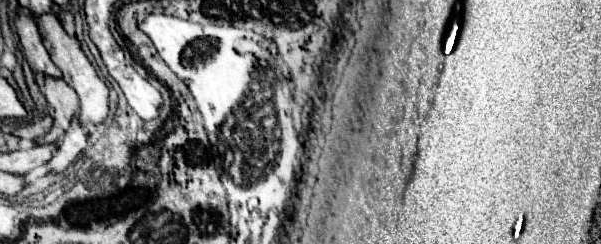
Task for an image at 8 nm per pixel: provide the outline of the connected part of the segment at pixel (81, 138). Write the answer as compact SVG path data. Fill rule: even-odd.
M74 116L74 118L72 118L72 126L68 128L68 132L64 134L64 138L62 138L60 144L58 144L58 152L56 152L54 158L48 162L50 168L52 168L54 172L66 170L66 168L78 158L78 154L86 148L86 142L88 142L86 128L80 124L78 116Z

